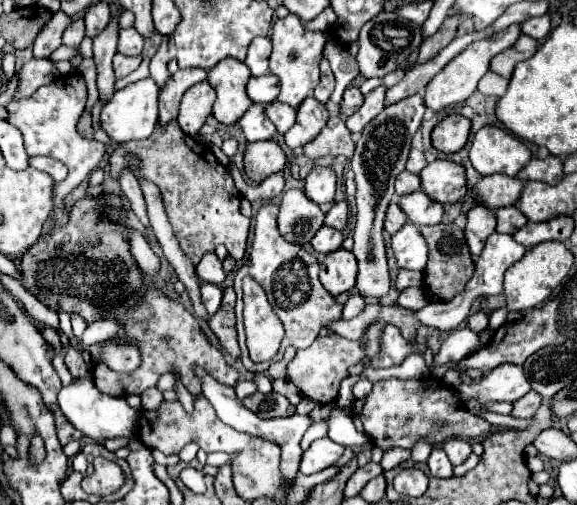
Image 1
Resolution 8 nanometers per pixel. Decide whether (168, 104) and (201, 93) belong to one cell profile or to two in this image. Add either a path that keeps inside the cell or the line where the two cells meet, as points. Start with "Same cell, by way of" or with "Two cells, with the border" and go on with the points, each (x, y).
Two cells, with the border (177, 120), (179, 107), (182, 98), (184, 97), (185, 91), (187, 91), (187, 89), (190, 89), (193, 85), (201, 83), (201, 81), (207, 80)

